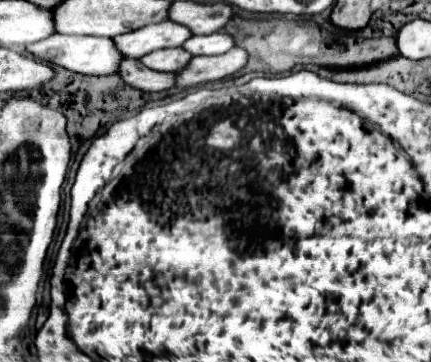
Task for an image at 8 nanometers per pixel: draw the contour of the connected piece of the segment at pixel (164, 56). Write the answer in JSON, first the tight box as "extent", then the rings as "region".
{"extent":[142,48,190,72],"region":[[[170,48],[170,50],[156,50],[150,52],[146,56],[142,56],[142,64],[146,64],[152,70],[158,72],[178,72],[182,68],[186,68],[186,64],[190,62],[190,54],[184,48]]]}

